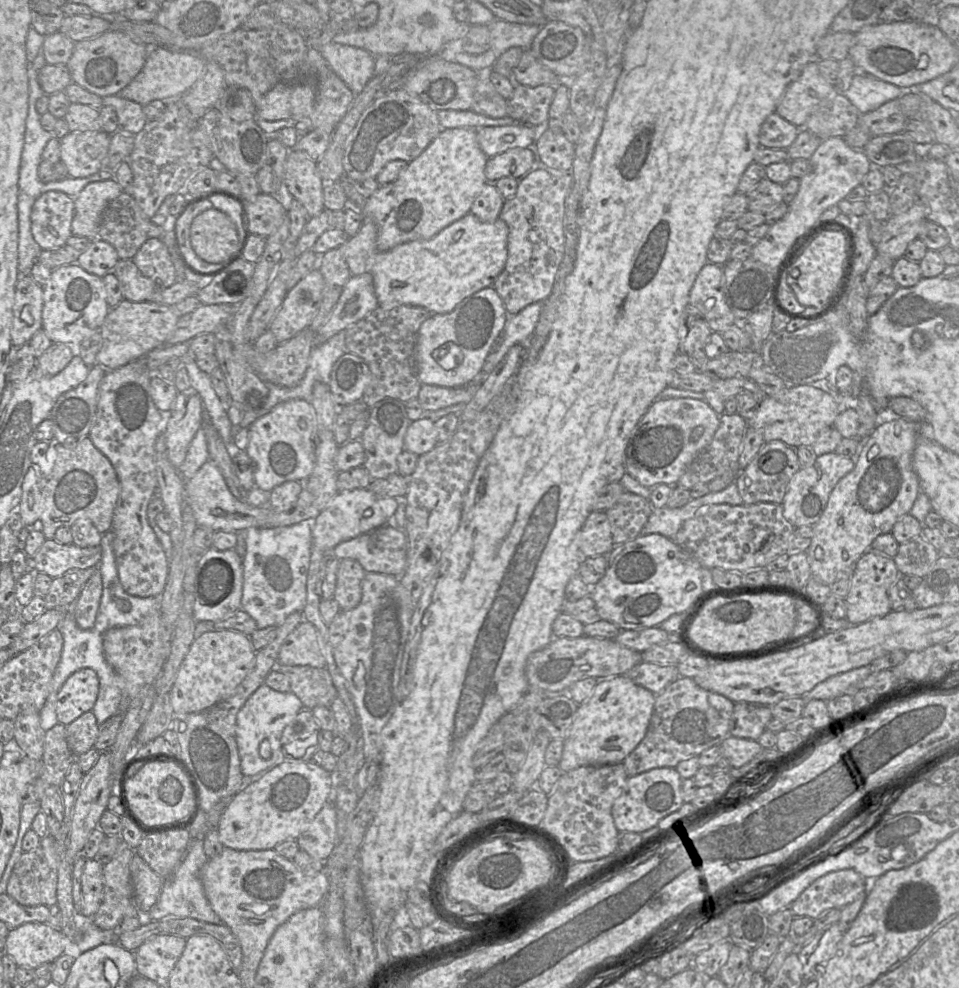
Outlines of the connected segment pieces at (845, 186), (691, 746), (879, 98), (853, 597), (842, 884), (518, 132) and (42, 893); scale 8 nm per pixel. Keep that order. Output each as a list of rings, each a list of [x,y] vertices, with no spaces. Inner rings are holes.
[[[830,137],[821,141],[809,159],[807,174],[800,178],[797,194],[788,203],[787,213],[770,225],[765,236],[753,246],[751,257],[775,269],[775,272],[790,245],[811,225],[821,220],[823,212],[845,199],[855,187],[862,185],[870,169],[871,162],[864,151],[851,148],[843,137]]]
[[[679,677],[655,696],[655,704],[645,737],[622,762],[628,776],[658,767],[675,768],[680,761],[699,756],[729,735],[735,703],[705,690],[693,678]]]
[[[857,71],[844,95],[858,108],[861,114],[864,114],[911,91],[914,91],[914,88],[898,87],[864,72]]]
[[[869,549],[859,558],[850,574],[850,589],[845,598],[846,619],[850,624],[864,623],[892,611],[890,588],[899,578],[899,570],[893,558]]]
[[[838,870],[816,879],[789,906],[794,917],[817,918],[831,908],[843,908],[865,892],[865,878],[855,870]]]
[[[528,125],[484,126],[477,128],[477,140],[490,158],[511,148],[533,147],[539,130]]]
[[[50,835],[41,838],[39,845],[23,852],[14,865],[7,884],[6,893],[23,906],[53,906],[57,904],[57,853],[54,838]]]

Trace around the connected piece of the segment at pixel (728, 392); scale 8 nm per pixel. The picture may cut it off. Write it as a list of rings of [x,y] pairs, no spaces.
[[[744,377],[714,380],[712,387],[703,393],[709,406],[718,415],[722,415],[726,401],[743,392],[751,392],[758,404],[767,397],[766,393],[754,381]]]

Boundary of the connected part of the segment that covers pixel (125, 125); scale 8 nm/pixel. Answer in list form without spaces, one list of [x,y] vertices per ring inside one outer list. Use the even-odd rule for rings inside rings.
[[[119,95],[102,97],[104,106],[112,106],[118,117],[118,131],[128,131],[134,134],[141,132],[148,124],[148,119],[139,103]]]

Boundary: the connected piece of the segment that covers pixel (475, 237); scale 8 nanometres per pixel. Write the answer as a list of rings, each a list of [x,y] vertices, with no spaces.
[[[468,213],[428,240],[413,240],[388,251],[377,249],[377,226],[364,217],[359,232],[339,248],[352,275],[370,273],[373,276],[379,306],[390,310],[400,305],[419,306],[432,314],[446,314],[467,297],[493,283],[503,271],[507,256],[509,229],[498,218],[485,222]]]

